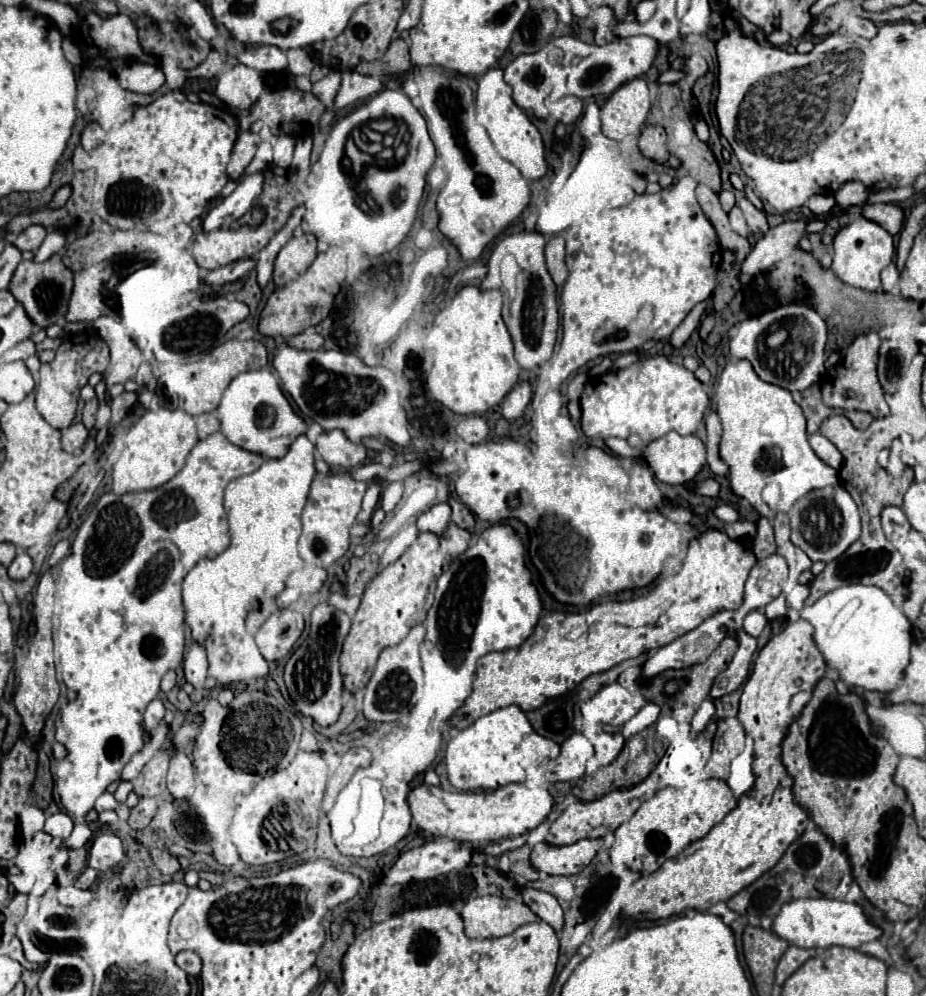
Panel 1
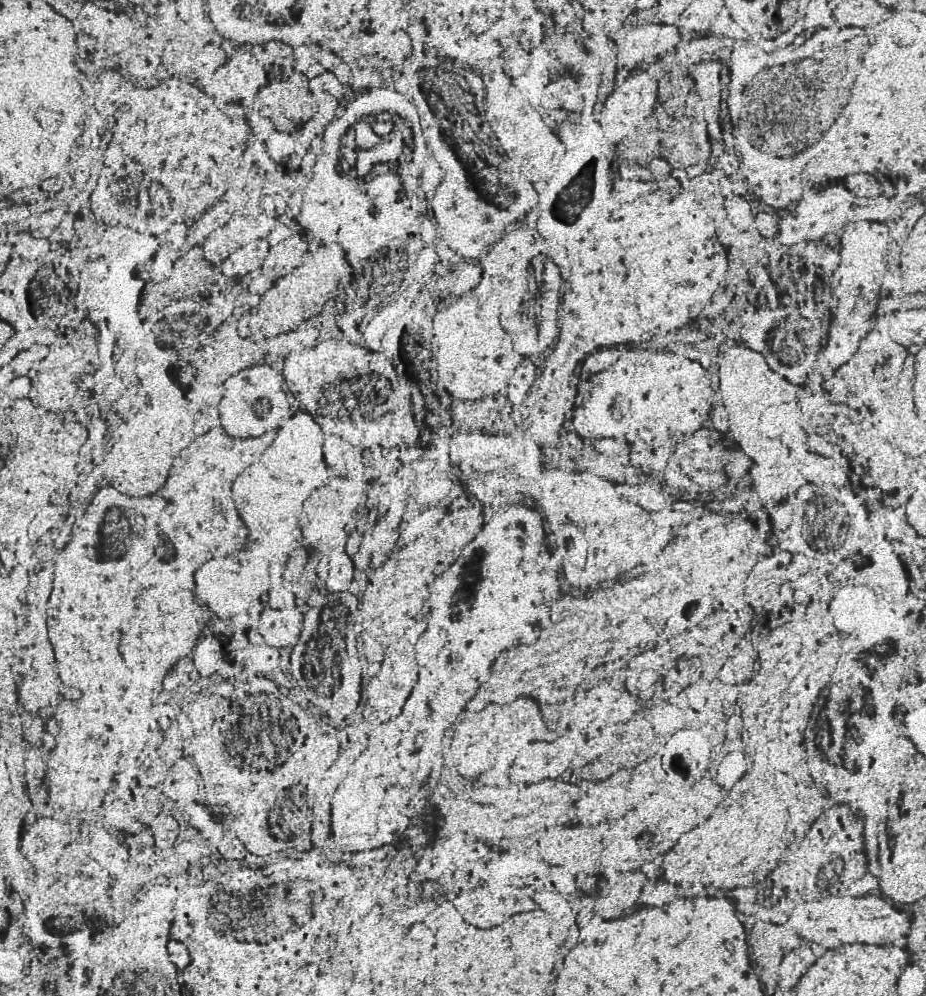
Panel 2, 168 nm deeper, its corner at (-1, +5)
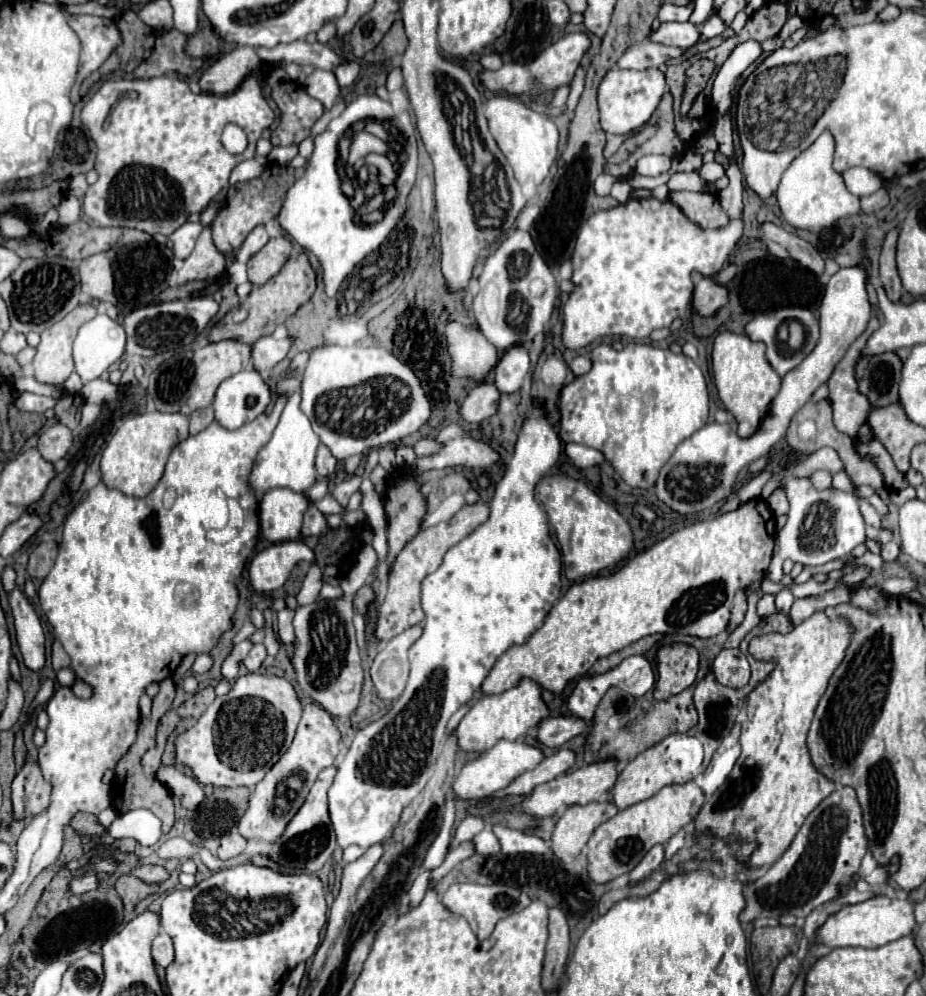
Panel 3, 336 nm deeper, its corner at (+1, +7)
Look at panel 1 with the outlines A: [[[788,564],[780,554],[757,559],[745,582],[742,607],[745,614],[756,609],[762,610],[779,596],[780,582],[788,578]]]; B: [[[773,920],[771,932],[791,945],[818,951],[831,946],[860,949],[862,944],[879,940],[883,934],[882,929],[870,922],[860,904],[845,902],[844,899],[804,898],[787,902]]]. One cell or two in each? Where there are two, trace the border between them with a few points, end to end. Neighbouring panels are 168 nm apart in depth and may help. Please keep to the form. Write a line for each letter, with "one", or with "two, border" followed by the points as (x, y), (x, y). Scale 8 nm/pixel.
A: one
B: one

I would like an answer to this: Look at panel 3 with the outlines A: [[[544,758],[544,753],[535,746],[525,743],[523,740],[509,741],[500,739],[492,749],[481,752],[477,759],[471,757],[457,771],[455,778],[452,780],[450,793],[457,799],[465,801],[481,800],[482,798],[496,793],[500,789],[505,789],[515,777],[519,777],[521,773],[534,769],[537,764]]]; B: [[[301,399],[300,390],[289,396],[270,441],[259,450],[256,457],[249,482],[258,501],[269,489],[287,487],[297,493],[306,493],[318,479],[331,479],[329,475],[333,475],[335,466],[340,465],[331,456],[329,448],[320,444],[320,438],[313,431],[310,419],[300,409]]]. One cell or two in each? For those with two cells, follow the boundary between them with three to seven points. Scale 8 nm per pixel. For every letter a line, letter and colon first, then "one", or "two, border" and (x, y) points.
A: one
B: two, border (320, 444), (316, 449), (314, 458), (314, 469), (319, 478)

